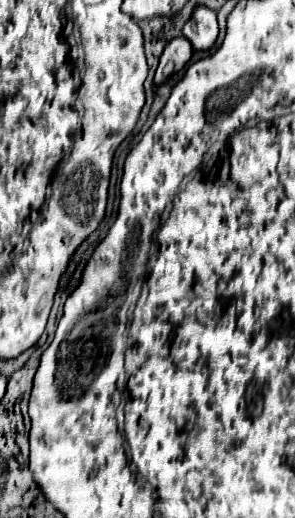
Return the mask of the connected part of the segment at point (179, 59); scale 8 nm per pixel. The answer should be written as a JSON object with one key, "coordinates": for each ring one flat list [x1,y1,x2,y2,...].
{"coordinates":[[174,38,162,52,160,56,160,64,154,76,154,84,160,86,164,84,172,74,176,74,178,70,182,70,186,66,186,62,192,58,192,46,186,38]]}

